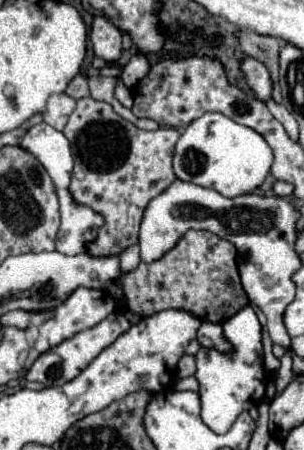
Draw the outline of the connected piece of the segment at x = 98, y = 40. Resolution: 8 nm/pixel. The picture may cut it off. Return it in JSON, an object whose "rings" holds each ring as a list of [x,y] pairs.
{"rings":[[[95,16],[89,38],[93,44],[95,56],[103,58],[105,62],[119,60],[119,56],[121,56],[121,32],[105,16]]]}

